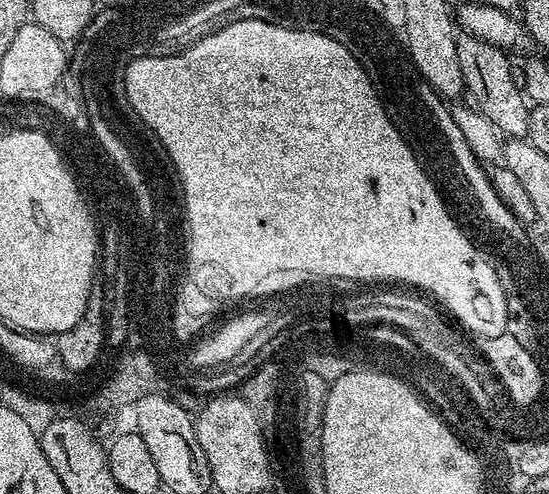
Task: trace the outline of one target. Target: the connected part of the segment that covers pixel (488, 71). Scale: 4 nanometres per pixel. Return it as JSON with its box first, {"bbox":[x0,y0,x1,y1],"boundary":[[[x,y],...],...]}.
{"bbox":[457,35,531,139],"boundary":[[[463,35],[457,40],[457,63],[461,63],[461,75],[466,92],[471,93],[474,104],[499,129],[500,133],[511,139],[527,136],[531,109],[517,80],[517,73],[511,70],[512,58],[493,43],[474,35]]]}

